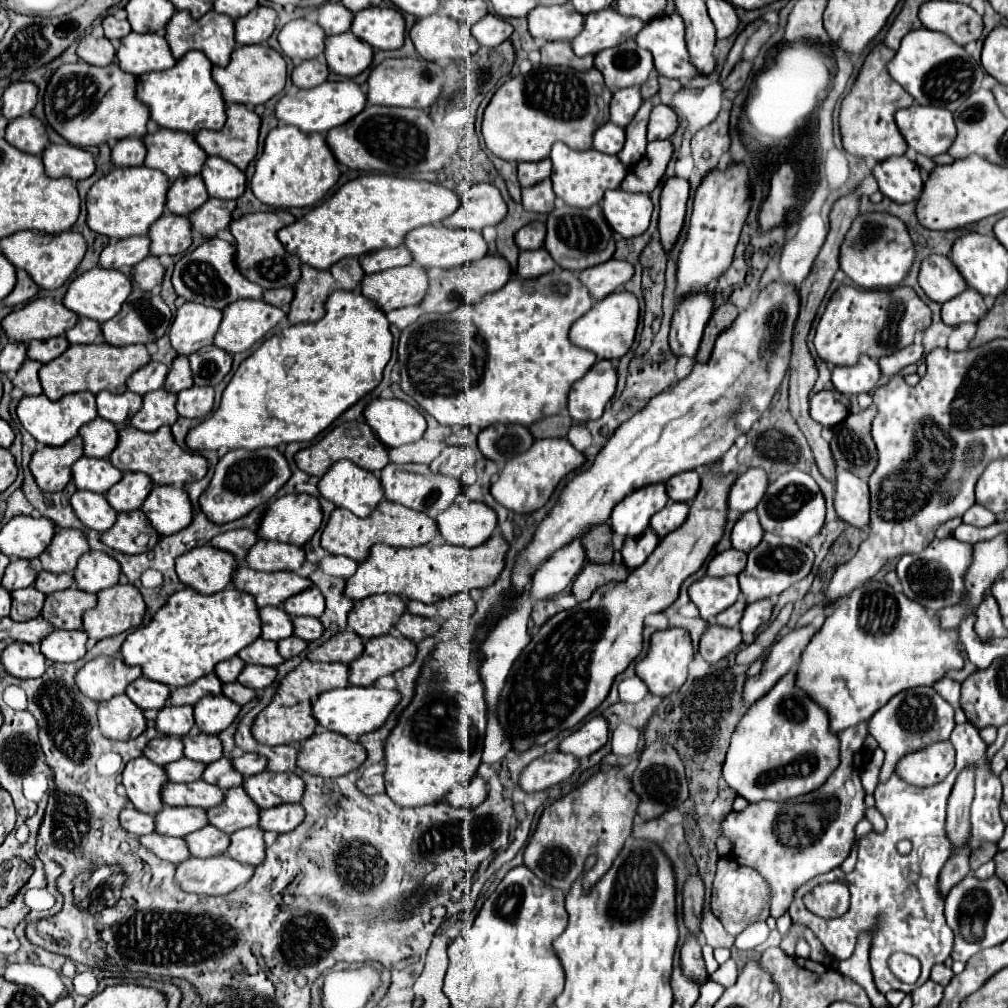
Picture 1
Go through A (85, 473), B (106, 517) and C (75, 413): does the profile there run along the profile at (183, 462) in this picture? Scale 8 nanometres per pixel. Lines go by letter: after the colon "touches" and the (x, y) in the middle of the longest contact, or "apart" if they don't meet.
A: touches (115, 466)
B: apart
C: apart

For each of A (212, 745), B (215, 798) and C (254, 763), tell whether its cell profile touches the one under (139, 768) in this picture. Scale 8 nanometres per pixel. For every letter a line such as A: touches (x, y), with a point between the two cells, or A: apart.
A: apart
B: touches (161, 793)
C: apart

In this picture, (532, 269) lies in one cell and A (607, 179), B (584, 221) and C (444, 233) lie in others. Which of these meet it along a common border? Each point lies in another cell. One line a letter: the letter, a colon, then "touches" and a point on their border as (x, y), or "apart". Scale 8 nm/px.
A: apart
B: touches (549, 254)
C: apart

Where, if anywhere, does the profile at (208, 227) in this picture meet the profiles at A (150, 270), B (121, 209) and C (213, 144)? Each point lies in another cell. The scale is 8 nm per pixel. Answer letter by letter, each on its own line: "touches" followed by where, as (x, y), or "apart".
A: apart
B: apart
C: apart

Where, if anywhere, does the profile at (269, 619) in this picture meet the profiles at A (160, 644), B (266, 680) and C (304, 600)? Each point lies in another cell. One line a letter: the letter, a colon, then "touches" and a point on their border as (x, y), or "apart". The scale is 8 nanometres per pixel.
A: touches (261, 622)
B: apart
C: touches (287, 612)

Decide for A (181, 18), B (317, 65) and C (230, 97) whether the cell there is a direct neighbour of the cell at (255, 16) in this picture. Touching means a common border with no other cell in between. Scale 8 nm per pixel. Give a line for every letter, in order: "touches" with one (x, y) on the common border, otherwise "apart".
A: touches (234, 33)
B: apart
C: touches (252, 44)

